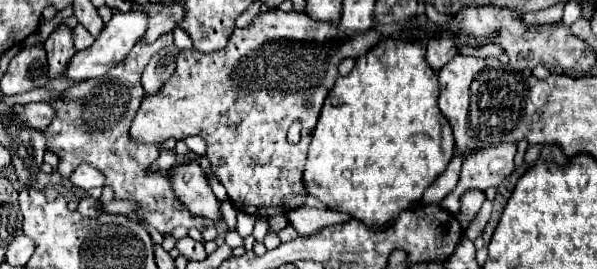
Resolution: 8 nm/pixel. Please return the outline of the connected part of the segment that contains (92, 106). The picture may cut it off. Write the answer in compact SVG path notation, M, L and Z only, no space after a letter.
M161 36L153 44L139 42L135 44L135 48L131 48L125 60L121 60L115 68L111 68L111 72L107 72L107 76L77 82L73 88L65 90L61 98L51 100L55 116L51 124L45 128L47 148L55 152L59 158L61 178L69 178L79 164L91 164L97 170L101 170L107 178L105 184L115 190L117 200L131 200L137 204L137 210L131 214L131 218L145 218L161 234L173 232L177 226L185 226L185 228L197 228L205 240L215 240L217 238L215 224L207 218L187 212L187 208L183 208L183 204L177 200L171 188L173 172L149 170L159 156L157 146L135 144L129 138L131 122L145 96L141 86L141 72L151 60L151 56L157 54L161 48L169 46L171 42L173 36Z

